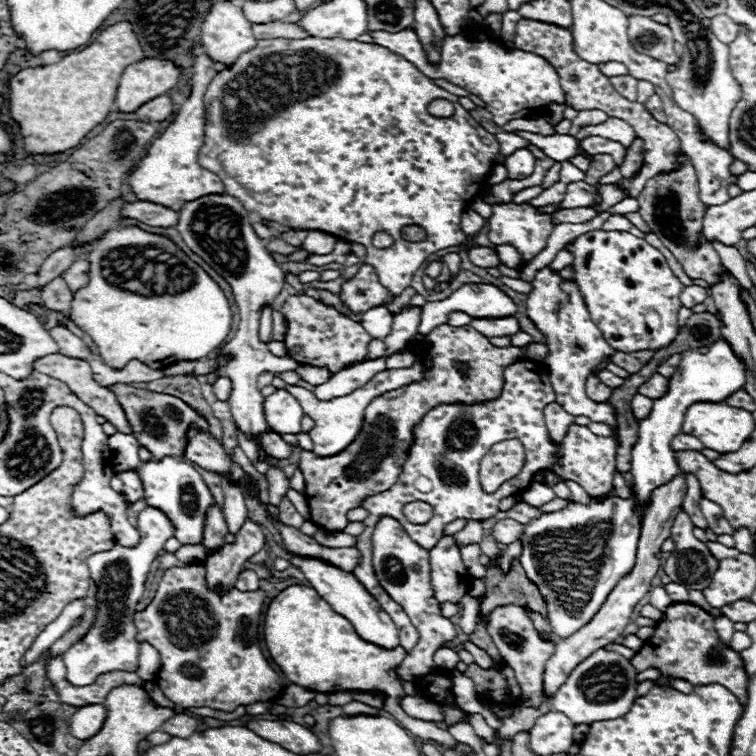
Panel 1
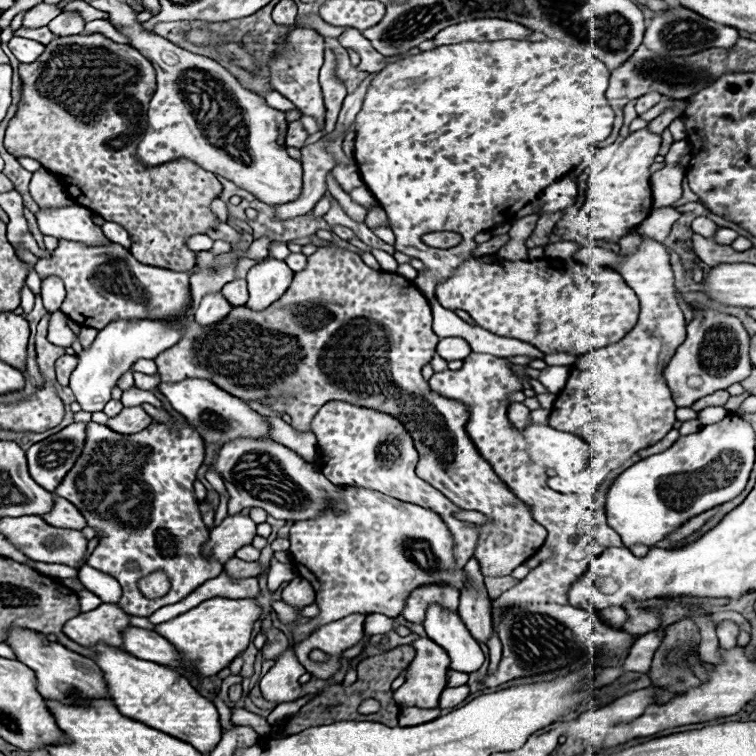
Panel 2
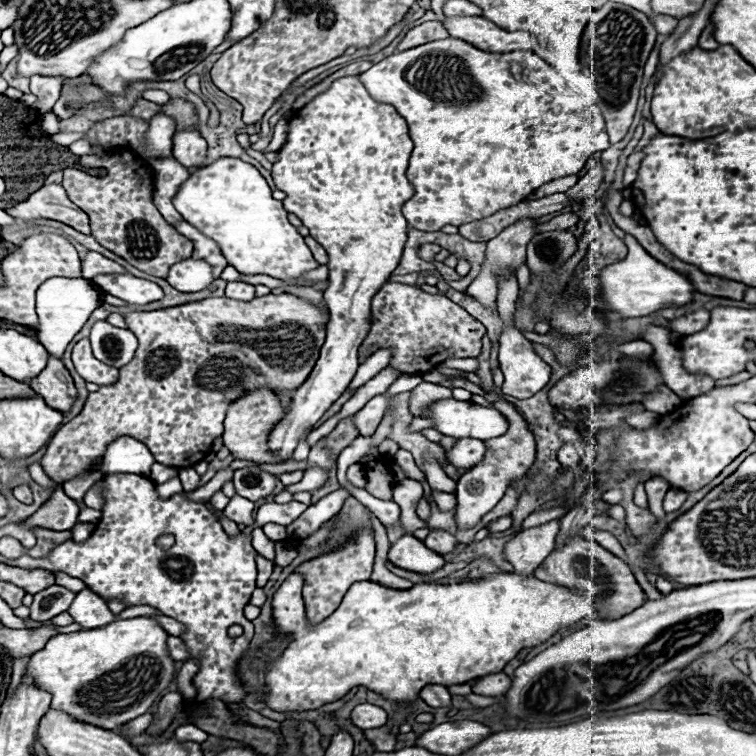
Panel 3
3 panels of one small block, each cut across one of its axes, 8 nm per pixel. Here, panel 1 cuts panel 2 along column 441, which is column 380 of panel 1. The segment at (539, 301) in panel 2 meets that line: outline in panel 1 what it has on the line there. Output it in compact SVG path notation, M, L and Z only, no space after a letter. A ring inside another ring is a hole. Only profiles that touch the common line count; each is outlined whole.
M368 264L360 268L360 272L344 284L342 292L342 302L352 310L352 312L364 312L372 306L378 304L390 304L392 296L386 292L386 288L378 282L376 270Z

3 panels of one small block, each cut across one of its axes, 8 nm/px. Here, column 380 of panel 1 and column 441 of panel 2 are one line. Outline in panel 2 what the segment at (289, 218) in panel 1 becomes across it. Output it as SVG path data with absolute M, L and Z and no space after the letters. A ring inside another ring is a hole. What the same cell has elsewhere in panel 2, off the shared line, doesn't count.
M496 40L496 42L460 42L460 44L450 44L450 46L440 46L428 52L420 52L416 56L410 58L402 58L394 64L388 64L380 74L374 76L366 98L364 98L364 106L356 116L356 148L354 148L354 156L356 156L356 164L358 170L362 168L360 176L364 180L364 184L368 186L368 190L374 194L374 198L380 202L380 206L386 210L390 228L396 234L396 244L394 248L410 258L418 258L424 262L424 266L428 270L420 272L418 278L414 278L414 284L418 286L418 290L428 298L428 300L436 300L436 286L442 284L444 280L452 278L456 268L460 264L464 264L466 260L472 258L474 248L478 246L474 242L474 236L482 230L490 230L496 224L508 222L512 220L512 216L524 208L528 202L536 200L538 194L554 184L556 180L560 180L566 172L570 172L574 166L578 166L582 162L582 150L586 150L588 146L602 142L606 136L610 136L612 132L612 122L614 122L614 110L608 106L608 100L604 96L606 88L608 88L608 78L610 72L606 70L606 66L590 56L584 54L580 48L564 44L560 40L544 40L544 42L528 42L528 40ZM430 232L458 232L462 234L462 242L454 248L430 248L422 242L424 234Z

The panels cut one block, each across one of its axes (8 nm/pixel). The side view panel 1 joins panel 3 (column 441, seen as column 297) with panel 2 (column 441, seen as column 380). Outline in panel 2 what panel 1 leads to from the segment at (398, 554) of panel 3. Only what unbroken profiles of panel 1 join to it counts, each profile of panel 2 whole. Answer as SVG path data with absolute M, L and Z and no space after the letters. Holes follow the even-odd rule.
M430 606L424 628L428 638L448 652L452 670L470 674L484 664L484 654L478 642L470 636L458 614L452 614L440 606Z

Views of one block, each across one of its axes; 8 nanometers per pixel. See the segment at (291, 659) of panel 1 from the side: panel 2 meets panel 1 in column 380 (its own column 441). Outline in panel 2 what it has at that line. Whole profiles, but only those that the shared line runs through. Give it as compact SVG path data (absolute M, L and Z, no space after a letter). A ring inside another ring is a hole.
M418 638L412 646L416 648L416 658L408 666L408 680L396 690L396 702L400 708L438 708L440 694L446 688L450 658L430 638Z

